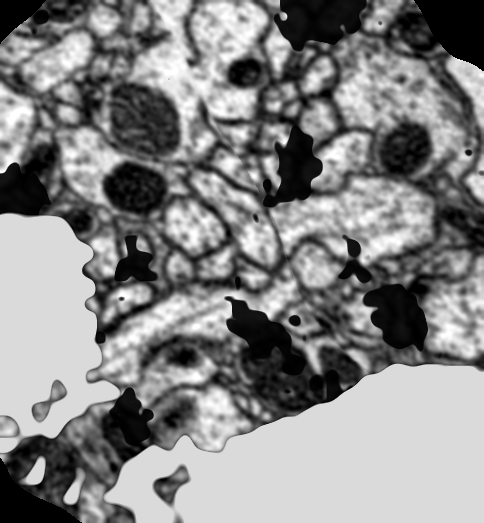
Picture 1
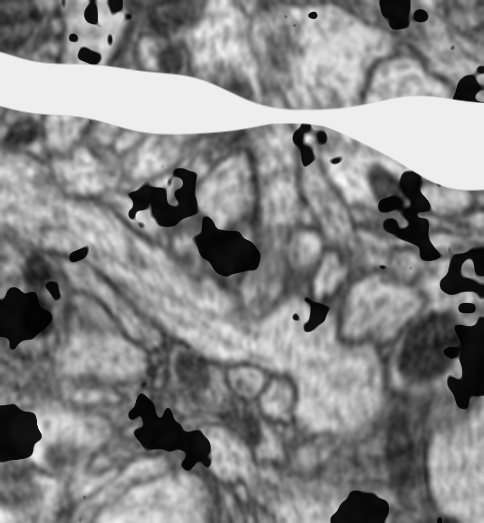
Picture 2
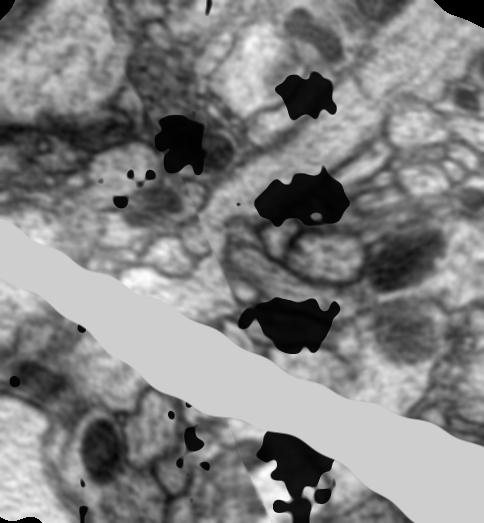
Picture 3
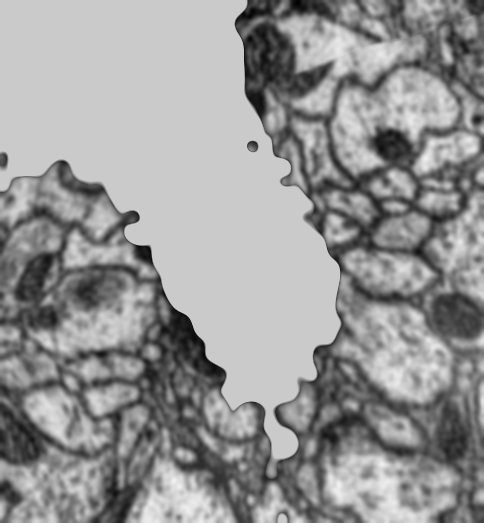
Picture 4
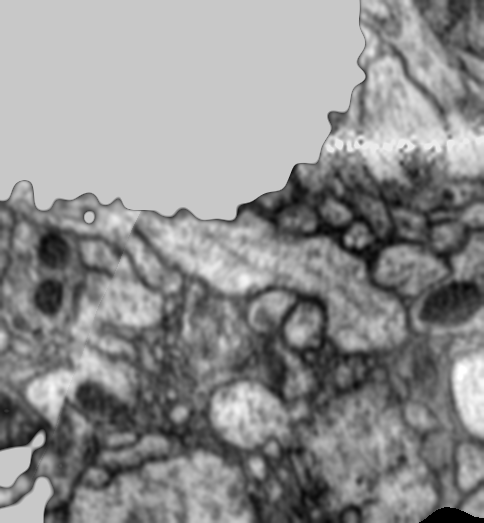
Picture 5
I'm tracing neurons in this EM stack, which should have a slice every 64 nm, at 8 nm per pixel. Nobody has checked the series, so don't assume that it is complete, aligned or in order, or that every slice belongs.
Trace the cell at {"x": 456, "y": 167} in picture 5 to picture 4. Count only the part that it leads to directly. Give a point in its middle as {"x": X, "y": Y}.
{"x": 457, "y": 149}

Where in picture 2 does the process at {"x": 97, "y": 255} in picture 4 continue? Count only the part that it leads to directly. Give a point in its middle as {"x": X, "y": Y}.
{"x": 141, "y": 331}

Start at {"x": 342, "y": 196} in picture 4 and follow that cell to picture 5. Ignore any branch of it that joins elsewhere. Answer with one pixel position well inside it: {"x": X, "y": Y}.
{"x": 411, "y": 226}

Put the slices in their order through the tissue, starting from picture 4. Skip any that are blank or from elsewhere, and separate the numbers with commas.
4, 1, 3, 2, 5

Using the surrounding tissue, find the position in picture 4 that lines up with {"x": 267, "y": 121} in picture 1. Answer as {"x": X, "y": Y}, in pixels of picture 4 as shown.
{"x": 369, "y": 194}

